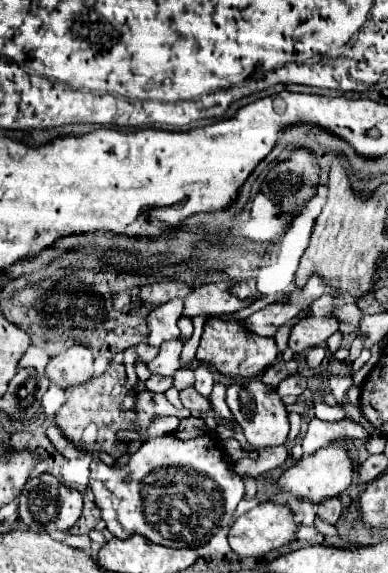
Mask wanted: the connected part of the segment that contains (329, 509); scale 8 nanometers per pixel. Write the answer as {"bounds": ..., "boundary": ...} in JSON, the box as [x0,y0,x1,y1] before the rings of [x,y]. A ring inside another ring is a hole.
{"bounds":[317,496,341,524],"boundary":[[[335,496],[335,498],[325,498],[323,502],[317,504],[317,516],[327,520],[329,524],[335,524],[341,516],[341,500]]]}

